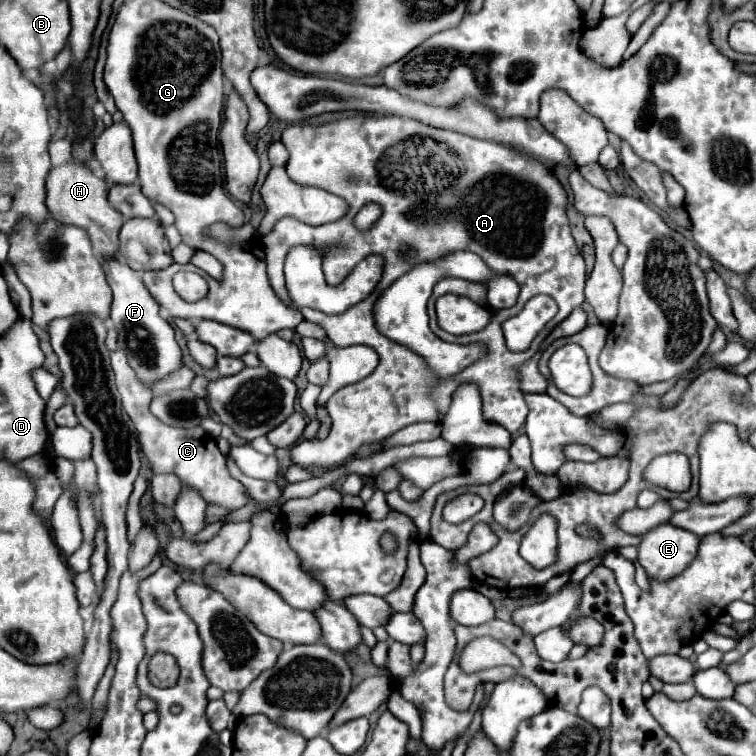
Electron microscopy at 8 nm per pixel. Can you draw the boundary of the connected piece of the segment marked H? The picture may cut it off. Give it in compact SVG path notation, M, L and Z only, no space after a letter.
M61 164L51 168L47 176L47 208L51 216L63 226L77 226L89 234L93 250L101 258L115 256L119 248L119 230L123 226L123 216L117 210L111 210L107 202L107 188L105 180L97 178L85 164Z

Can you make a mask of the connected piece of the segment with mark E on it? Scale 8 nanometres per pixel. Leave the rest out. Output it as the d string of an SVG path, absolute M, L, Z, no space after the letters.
M663 522L651 528L641 536L639 562L645 568L647 576L667 580L683 572L687 564L695 558L699 548L699 536L673 526L671 522Z

